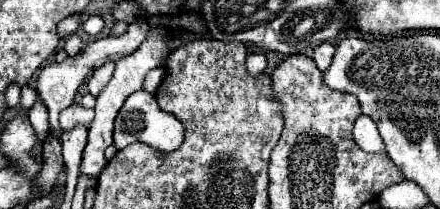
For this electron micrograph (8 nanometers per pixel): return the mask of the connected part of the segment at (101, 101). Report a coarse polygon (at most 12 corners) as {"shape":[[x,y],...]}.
{"shape":[[151,27],[141,47],[115,63],[99,93],[81,173],[99,175],[113,121],[145,73],[163,65],[175,33]]}

